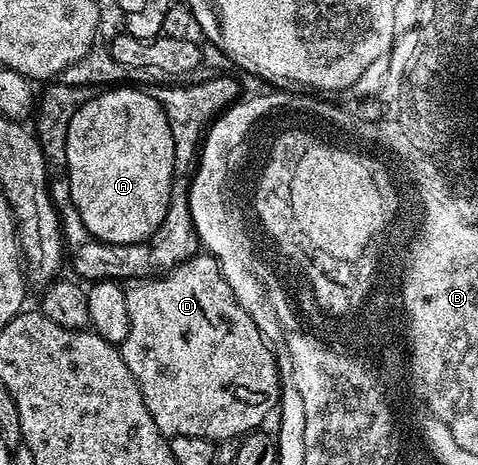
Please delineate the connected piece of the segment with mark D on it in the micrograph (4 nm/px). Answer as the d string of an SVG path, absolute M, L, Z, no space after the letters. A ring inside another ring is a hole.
M197 254L190 259L179 264L166 273L161 278L151 278L145 282L138 282L127 291L128 298L128 334L126 341L121 344L120 351L128 370L136 378L140 386L140 394L156 422L156 426L161 430L162 435L169 438L171 436L199 436L205 440L215 442L231 440L234 437L243 437L247 432L261 429L264 418L268 410L276 407L280 400L280 376L278 380L278 364L274 361L274 356L270 353L270 348L266 345L263 329L259 321L253 315L245 312L243 302L234 297L234 291L230 288L225 275L218 263L217 256L209 254Z

